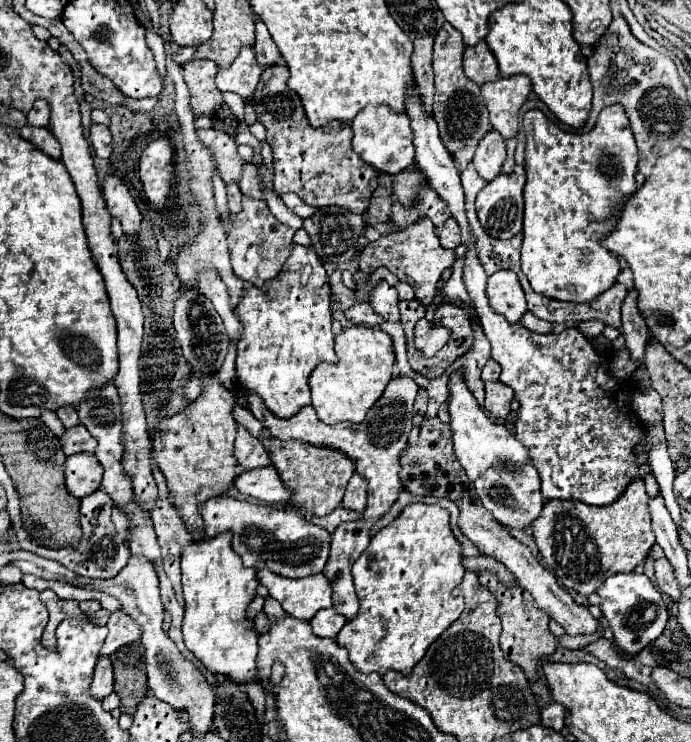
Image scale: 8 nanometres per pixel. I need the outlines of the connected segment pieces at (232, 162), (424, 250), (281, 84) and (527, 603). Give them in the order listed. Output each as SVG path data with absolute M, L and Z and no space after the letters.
M200 129L198 137L218 161L220 177L224 179L224 183L238 183L242 179L242 167L246 165L246 161L240 159L240 155L236 153L236 141L224 131L216 129Z
M420 219L418 223L380 237L376 243L368 245L360 255L360 271L362 273L374 273L378 267L386 267L390 273L394 273L400 281L412 285L416 299L420 299L424 305L432 305L438 295L438 281L444 273L444 269L450 269L456 261L456 253L442 249L440 239L436 237L436 227L430 219Z
M266 67L260 85L254 91L254 107L260 123L268 131L268 143L274 153L274 191L278 195L296 193L312 207L338 205L352 213L366 213L372 193L378 187L378 171L356 157L348 123L330 121L320 129L310 127L300 97L286 85L288 77L290 73L286 67Z
M480 571L478 581L486 585L486 589L496 597L498 601L498 617L502 621L502 633L500 633L500 647L504 651L504 657L512 663L520 665L526 671L528 679L536 679L538 661L546 655L552 655L556 649L556 637L548 631L550 617L542 609L536 609L536 603L532 601L532 595L526 589L520 589L518 585L508 587L504 585L492 571Z

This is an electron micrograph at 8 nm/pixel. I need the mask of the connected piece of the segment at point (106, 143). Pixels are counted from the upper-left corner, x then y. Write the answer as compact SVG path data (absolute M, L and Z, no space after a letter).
M92 123L90 143L92 143L92 151L94 151L96 157L110 157L110 153L112 153L112 135L110 135L110 129L106 125Z

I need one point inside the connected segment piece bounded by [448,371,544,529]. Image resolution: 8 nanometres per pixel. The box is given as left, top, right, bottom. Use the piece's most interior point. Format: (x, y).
(497, 463)

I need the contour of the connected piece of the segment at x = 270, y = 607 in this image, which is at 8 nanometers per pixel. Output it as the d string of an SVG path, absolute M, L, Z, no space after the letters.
M266 599L264 611L266 611L266 615L268 615L270 619L274 619L274 621L280 621L280 619L286 617L286 611L284 611L284 609L274 601L274 599Z

